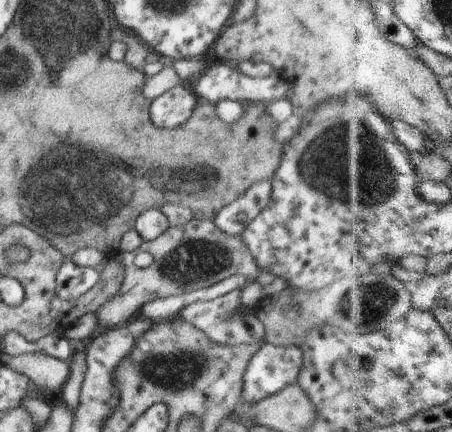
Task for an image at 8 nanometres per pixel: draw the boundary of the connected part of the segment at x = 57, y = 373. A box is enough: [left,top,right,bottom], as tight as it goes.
[16,352,70,392]

